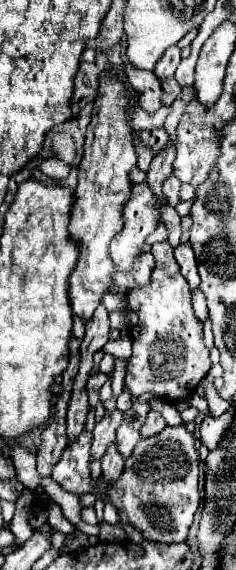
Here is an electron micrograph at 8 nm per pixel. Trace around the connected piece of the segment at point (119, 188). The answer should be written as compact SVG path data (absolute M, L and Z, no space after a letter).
M103 74L99 80L99 94L95 98L91 122L85 134L85 154L79 164L79 184L75 188L75 204L71 210L69 238L79 248L77 266L69 276L69 304L73 314L85 324L91 322L93 310L101 304L103 294L113 284L115 266L109 258L109 242L123 228L123 210L131 198L129 172L137 166L137 152L131 142L131 128L127 126L127 102L135 90L125 88L117 78Z

